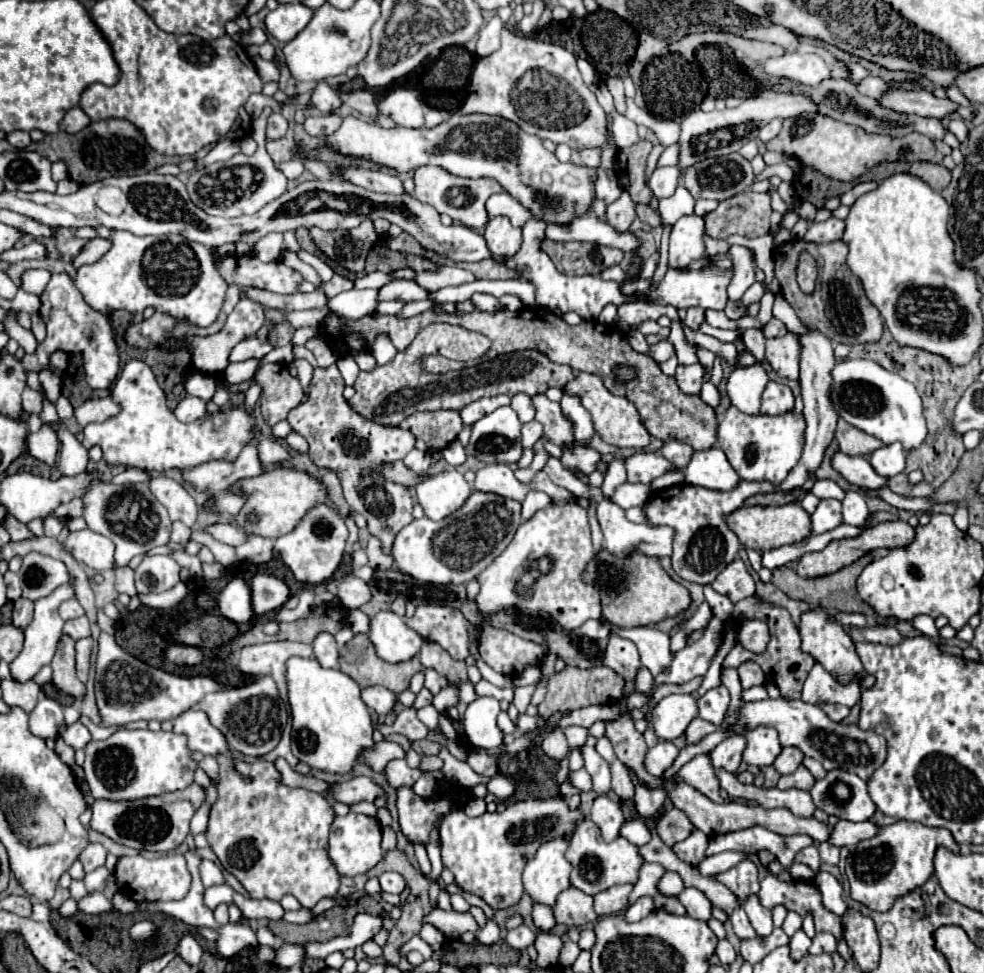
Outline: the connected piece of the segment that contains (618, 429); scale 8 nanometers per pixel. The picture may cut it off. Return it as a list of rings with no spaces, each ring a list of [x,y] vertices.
[[[578,373],[570,383],[566,383],[564,387],[564,395],[572,395],[578,397],[582,407],[590,413],[592,421],[594,421],[594,429],[596,433],[610,445],[620,445],[620,447],[632,447],[632,449],[644,449],[650,443],[650,435],[646,431],[646,427],[640,421],[640,415],[636,411],[636,407],[626,399],[626,397],[616,397],[612,395],[602,379],[598,379],[598,375],[590,375],[590,373]]]

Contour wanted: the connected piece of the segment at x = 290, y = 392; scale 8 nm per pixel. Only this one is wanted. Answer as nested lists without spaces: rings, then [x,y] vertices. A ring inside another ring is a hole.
[[[264,363],[252,379],[232,385],[224,379],[218,379],[218,385],[224,387],[230,393],[246,391],[252,383],[260,385],[262,395],[260,395],[260,411],[262,417],[268,425],[276,425],[278,421],[286,419],[286,415],[298,407],[304,399],[304,391],[300,387],[300,381],[288,373],[288,367],[282,363]]]

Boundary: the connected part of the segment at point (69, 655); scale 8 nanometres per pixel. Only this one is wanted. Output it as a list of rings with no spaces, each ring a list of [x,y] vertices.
[[[62,635],[58,641],[58,649],[52,659],[52,683],[62,689],[64,693],[80,699],[86,693],[84,683],[76,677],[76,653],[74,653],[74,639],[70,635]]]

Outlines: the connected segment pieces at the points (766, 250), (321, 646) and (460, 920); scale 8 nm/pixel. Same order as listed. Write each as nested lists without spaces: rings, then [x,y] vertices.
[[[730,235],[726,237],[726,241],[730,245],[744,245],[748,249],[752,249],[756,253],[756,265],[766,273],[766,283],[774,279],[774,245],[772,245],[772,237],[774,235],[762,235],[756,239],[746,239],[740,235]]]
[[[322,633],[312,643],[314,657],[320,661],[322,667],[336,667],[338,665],[338,647],[330,633]]]
[[[439,907],[424,917],[423,923],[430,923],[440,929],[446,937],[458,939],[464,931],[478,931],[478,925],[470,913],[458,913],[458,911],[442,911]]]

